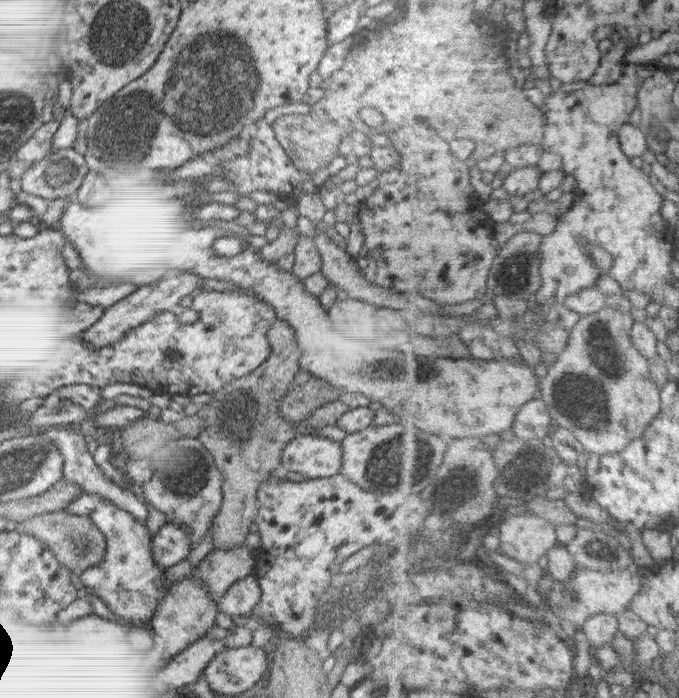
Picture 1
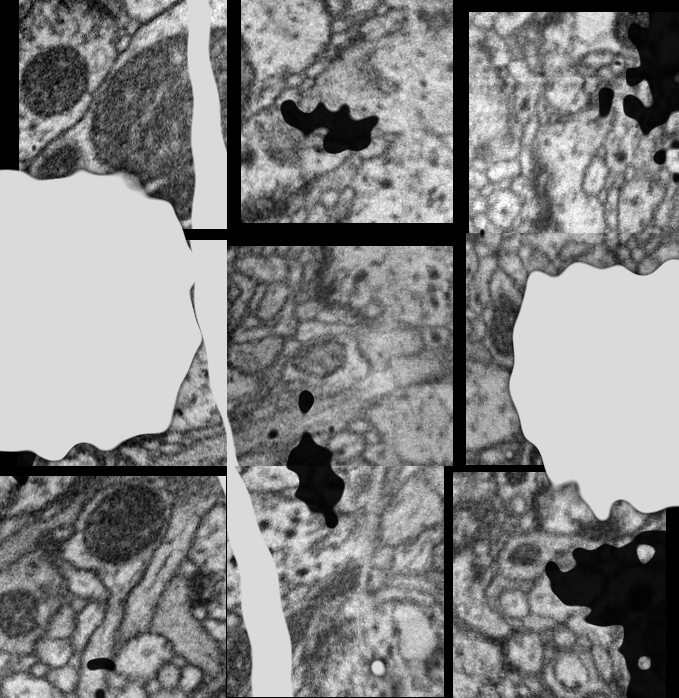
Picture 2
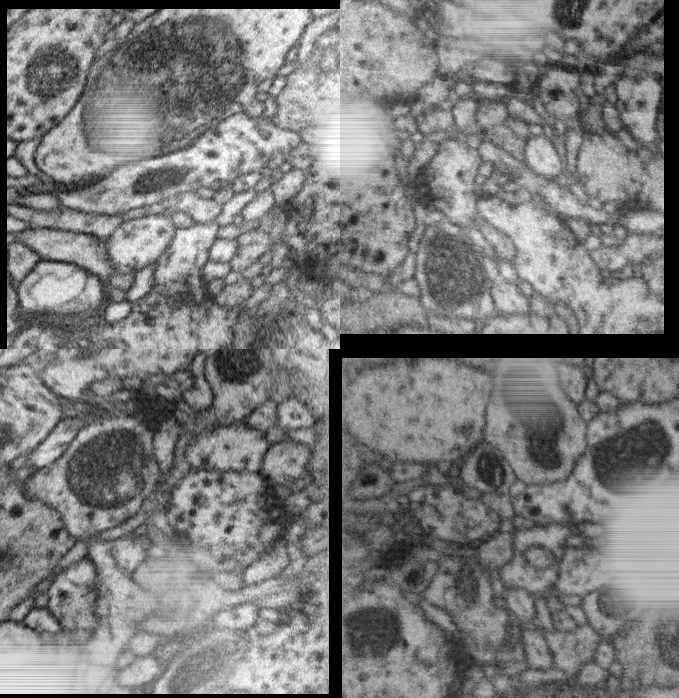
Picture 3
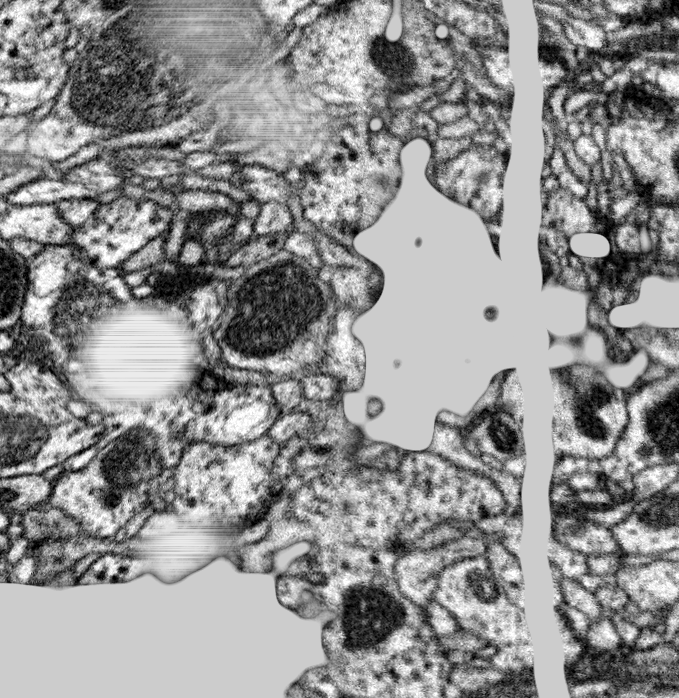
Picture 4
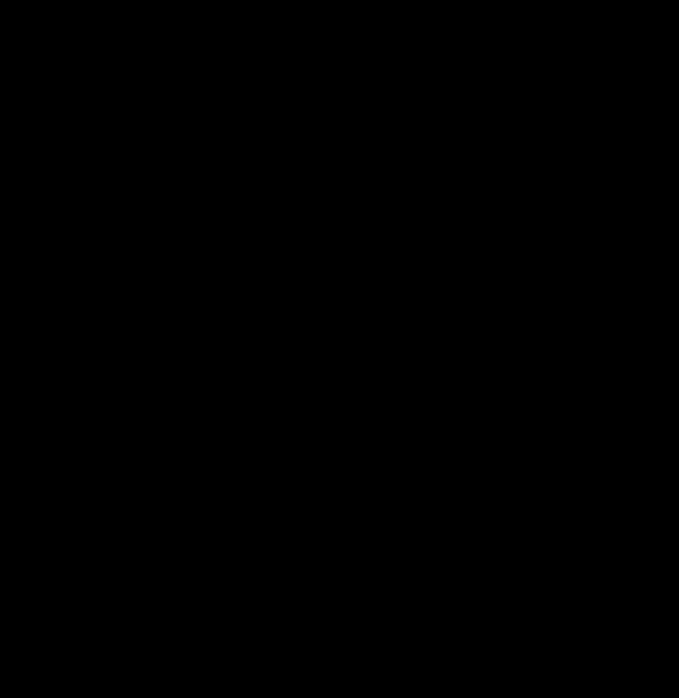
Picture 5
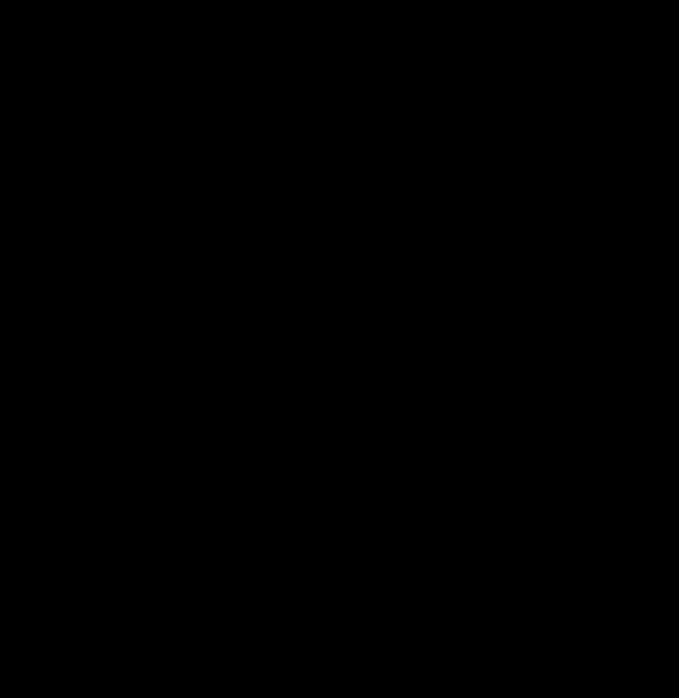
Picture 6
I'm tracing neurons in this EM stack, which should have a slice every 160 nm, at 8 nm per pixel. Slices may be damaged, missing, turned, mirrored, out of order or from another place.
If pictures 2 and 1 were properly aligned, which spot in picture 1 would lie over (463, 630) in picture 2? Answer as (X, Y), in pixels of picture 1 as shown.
(525, 611)

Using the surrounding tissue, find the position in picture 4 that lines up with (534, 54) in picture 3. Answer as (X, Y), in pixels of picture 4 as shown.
(576, 44)

